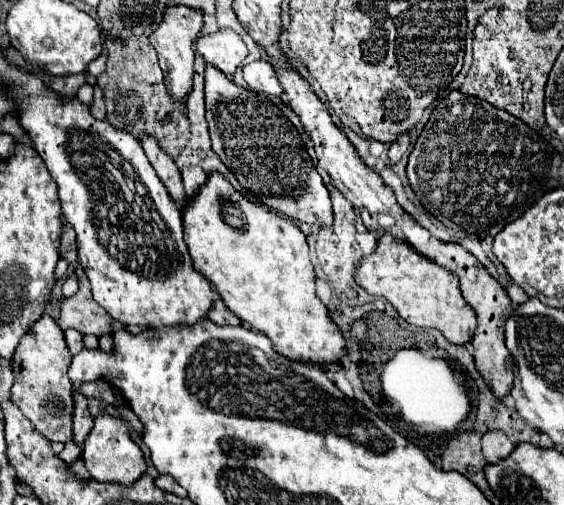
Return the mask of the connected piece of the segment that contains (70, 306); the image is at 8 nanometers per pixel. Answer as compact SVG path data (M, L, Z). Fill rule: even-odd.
M81 267L75 269L75 275L79 279L79 291L77 295L61 301L61 313L57 319L57 325L61 329L73 327L81 331L83 335L105 335L111 333L111 317L105 313L101 305L97 305L91 297L91 287L85 271Z

